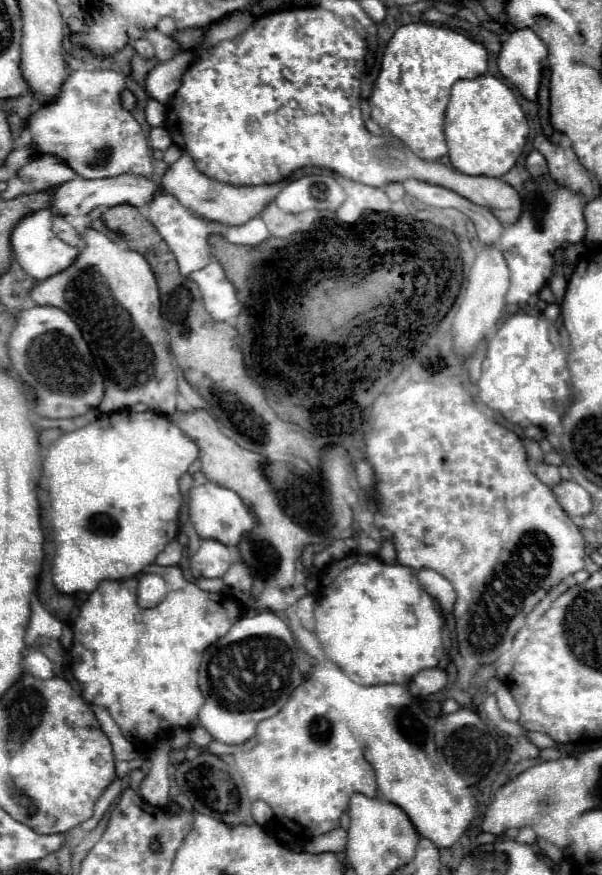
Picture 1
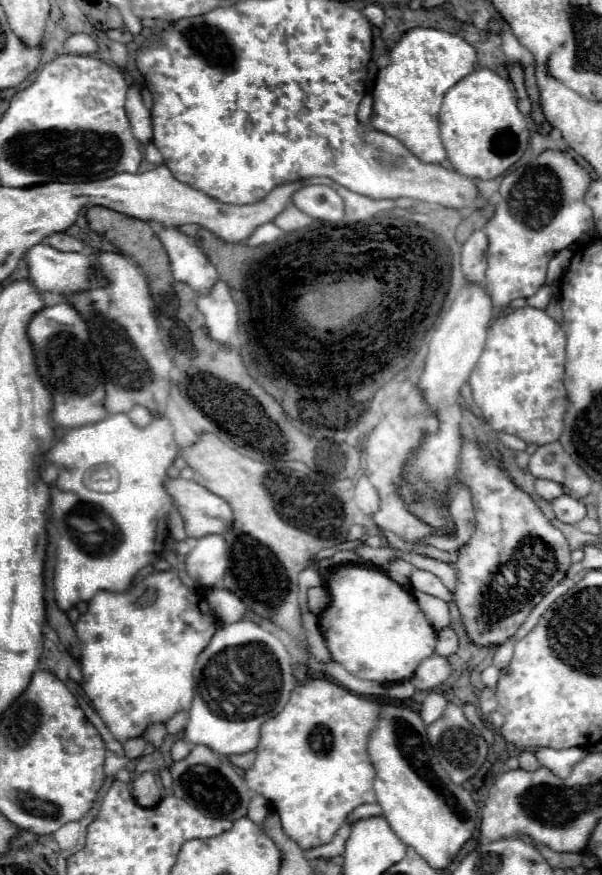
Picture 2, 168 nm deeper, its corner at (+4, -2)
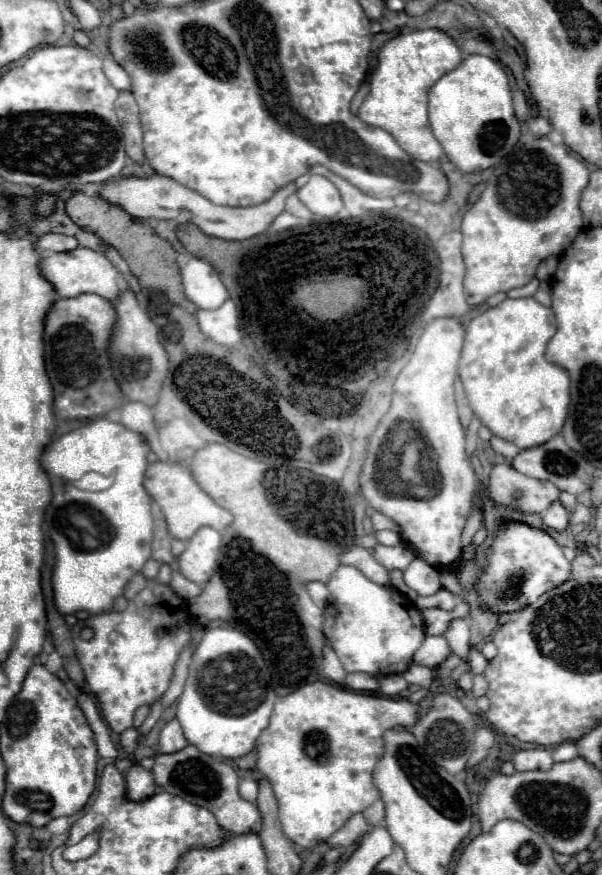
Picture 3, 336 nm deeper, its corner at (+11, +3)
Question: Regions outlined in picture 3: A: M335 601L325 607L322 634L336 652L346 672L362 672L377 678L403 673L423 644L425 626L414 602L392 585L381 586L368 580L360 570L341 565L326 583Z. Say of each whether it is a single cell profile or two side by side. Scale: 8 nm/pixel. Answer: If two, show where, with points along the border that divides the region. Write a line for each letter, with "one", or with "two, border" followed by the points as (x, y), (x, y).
A: one

